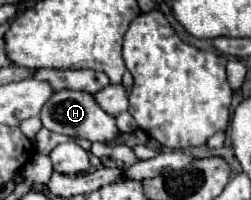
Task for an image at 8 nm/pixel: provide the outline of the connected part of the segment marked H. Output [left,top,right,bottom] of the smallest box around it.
[41,90,119,142]

